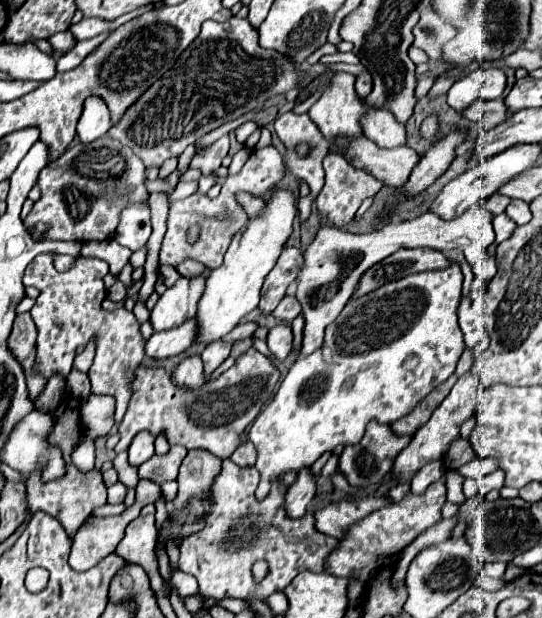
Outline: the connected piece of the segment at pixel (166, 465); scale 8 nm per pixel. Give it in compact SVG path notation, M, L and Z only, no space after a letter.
M171 445L167 455L153 455L151 459L139 465L139 479L149 479L157 485L175 479L185 455L187 449L183 449L183 445Z

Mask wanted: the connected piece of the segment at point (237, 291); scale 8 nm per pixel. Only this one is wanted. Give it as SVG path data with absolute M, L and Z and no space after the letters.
M275 187L271 195L265 199L263 211L255 219L249 219L247 225L233 235L233 241L225 253L225 261L221 267L213 269L207 279L205 293L199 301L197 321L199 321L199 337L197 343L209 343L221 339L221 335L229 333L249 311L259 305L261 287L267 273L273 269L277 257L281 255L285 241L293 231L295 219L295 195L289 189Z

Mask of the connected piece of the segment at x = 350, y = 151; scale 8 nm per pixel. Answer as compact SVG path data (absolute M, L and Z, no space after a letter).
M363 135L337 137L335 153L345 157L355 169L363 169L365 173L381 179L391 189L403 185L403 181L407 181L407 175L415 167L415 161L419 161L419 155L407 145L383 149Z

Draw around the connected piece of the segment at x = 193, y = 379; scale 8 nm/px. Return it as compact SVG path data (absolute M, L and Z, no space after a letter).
M191 355L183 359L175 369L173 369L173 381L183 387L199 387L205 383L203 379L203 365L199 355Z

